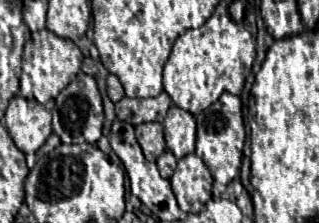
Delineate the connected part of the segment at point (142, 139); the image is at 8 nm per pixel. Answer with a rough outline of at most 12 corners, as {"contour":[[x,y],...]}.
{"contour":[[160,123],[136,127],[136,139],[148,161],[164,153]]}

